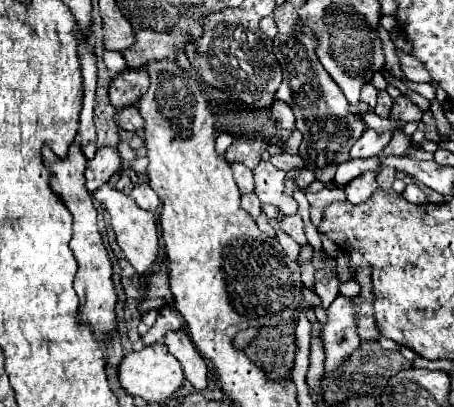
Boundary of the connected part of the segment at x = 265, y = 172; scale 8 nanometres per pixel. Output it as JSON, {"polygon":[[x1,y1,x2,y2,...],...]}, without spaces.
{"polygon":[[260,162,254,170,254,192,262,204,274,204,280,214,296,214,298,204,284,192,286,172,274,168,270,162]]}

